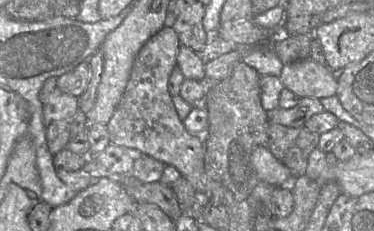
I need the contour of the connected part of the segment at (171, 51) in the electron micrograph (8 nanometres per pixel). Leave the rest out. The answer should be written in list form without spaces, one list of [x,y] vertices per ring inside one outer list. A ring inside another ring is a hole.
[[[164,26],[153,35],[138,52],[126,85],[124,94],[115,109],[111,119],[107,123],[110,144],[125,146],[139,150],[165,165],[174,166],[181,175],[193,186],[195,191],[204,201],[209,201],[213,206],[230,205],[234,202],[234,196],[221,182],[208,177],[205,172],[205,144],[204,137],[192,135],[187,131],[172,102],[172,96],[168,90],[168,81],[171,72],[177,66],[177,55],[181,44],[172,27]]]

